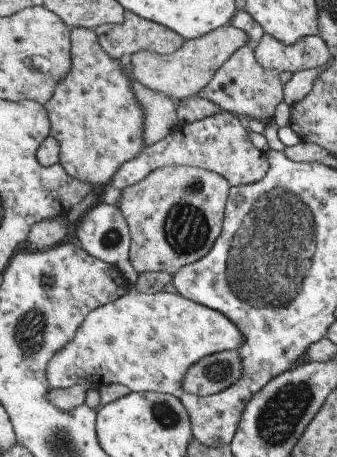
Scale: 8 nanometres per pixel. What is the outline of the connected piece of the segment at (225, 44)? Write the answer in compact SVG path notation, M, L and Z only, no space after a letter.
M227 24L210 30L203 36L183 41L176 51L166 55L140 50L126 59L131 64L132 79L140 82L145 88L171 99L185 99L201 91L223 62L243 46L248 46L247 35Z

